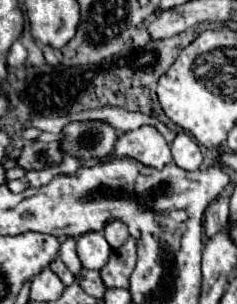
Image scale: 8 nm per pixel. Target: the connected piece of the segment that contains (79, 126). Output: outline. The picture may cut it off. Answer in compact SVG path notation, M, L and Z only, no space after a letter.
M100 121L86 123L68 123L64 127L62 145L66 145L66 155L74 157L104 157L114 147L118 139L116 131Z

